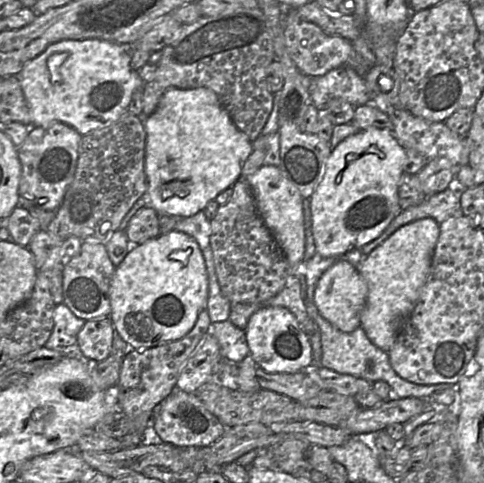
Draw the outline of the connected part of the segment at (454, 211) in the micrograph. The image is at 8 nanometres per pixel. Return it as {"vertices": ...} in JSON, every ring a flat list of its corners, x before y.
{"vertices":[[451,185,451,187,442,192,428,196,417,206,409,207,404,210,401,209,380,236,370,243,363,245,360,248,360,252,363,256,369,255,400,227,413,221,423,218,432,218,438,224,441,224,447,218,461,216,463,216,463,211,460,204,460,190,456,186]]}

